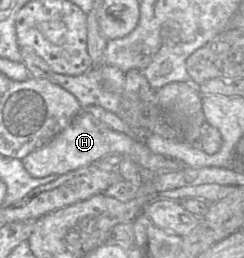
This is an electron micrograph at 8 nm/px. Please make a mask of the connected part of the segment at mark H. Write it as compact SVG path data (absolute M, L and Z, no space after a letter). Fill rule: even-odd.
M82 111L68 127L56 135L50 142L29 153L21 161L31 176L42 178L51 174L62 175L74 171L95 163L108 155L128 156L139 167L153 174L177 172L186 167L179 161L153 153L142 140L137 140L124 133L114 131L95 119L87 111Z

